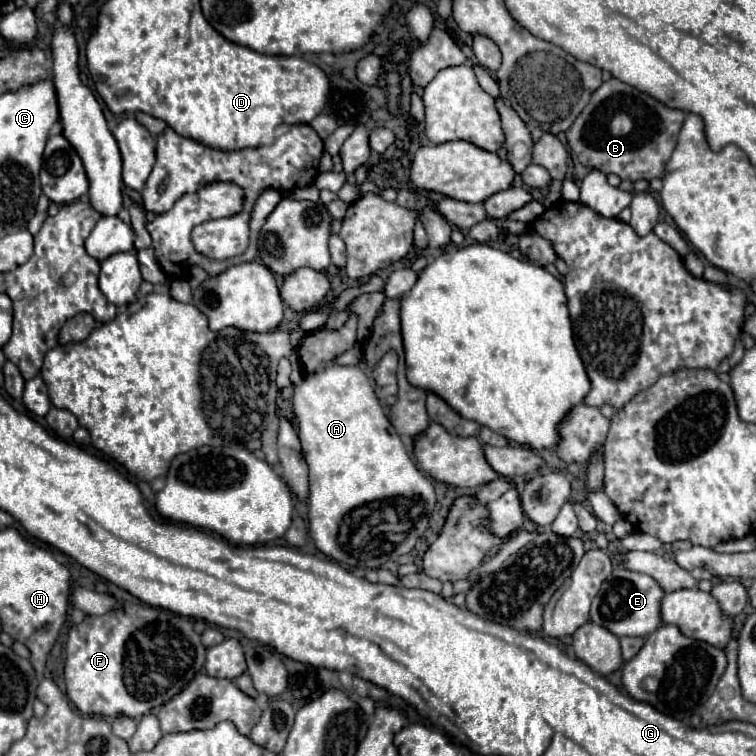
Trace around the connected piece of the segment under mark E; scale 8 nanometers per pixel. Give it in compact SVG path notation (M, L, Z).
M616 566L592 600L590 622L604 626L616 636L648 636L660 626L660 600L664 590L654 578Z

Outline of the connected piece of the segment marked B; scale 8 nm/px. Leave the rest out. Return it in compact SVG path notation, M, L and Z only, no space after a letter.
M610 78L592 94L588 106L568 130L568 144L584 166L600 170L602 174L616 174L630 182L642 178L654 180L664 174L684 118L686 112L668 108L650 94Z

